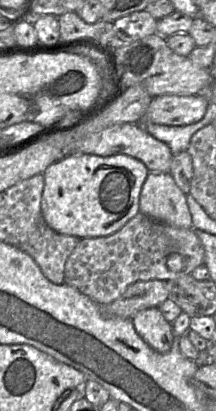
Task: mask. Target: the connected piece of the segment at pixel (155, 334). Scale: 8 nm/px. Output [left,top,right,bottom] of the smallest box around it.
[131,307,174,354]

